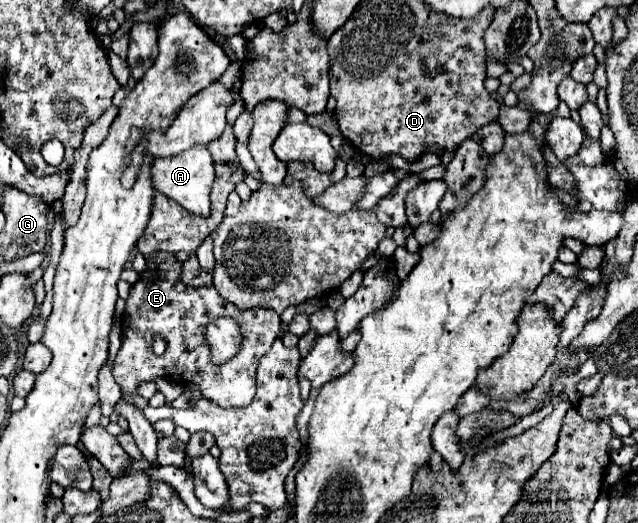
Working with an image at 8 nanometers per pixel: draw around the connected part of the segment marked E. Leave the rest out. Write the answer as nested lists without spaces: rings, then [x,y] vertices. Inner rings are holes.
[[[160,254],[154,262],[148,262],[146,272],[140,274],[138,282],[132,286],[122,314],[122,346],[112,368],[114,380],[120,384],[122,394],[136,394],[140,382],[160,376],[178,386],[200,386],[204,398],[218,406],[248,406],[254,398],[258,362],[280,334],[280,316],[264,308],[240,312],[240,308],[228,304],[214,286],[190,288],[180,282],[180,268],[182,264],[174,254]],[[218,316],[232,316],[242,322],[244,336],[240,352],[224,366],[210,364],[210,352],[204,340],[204,326]],[[154,334],[160,334],[166,340],[166,352],[162,356],[154,356],[152,352]]]

